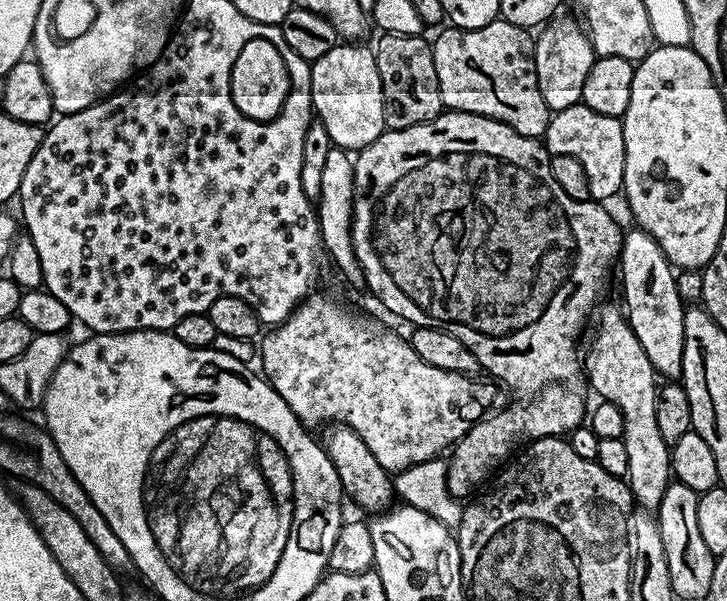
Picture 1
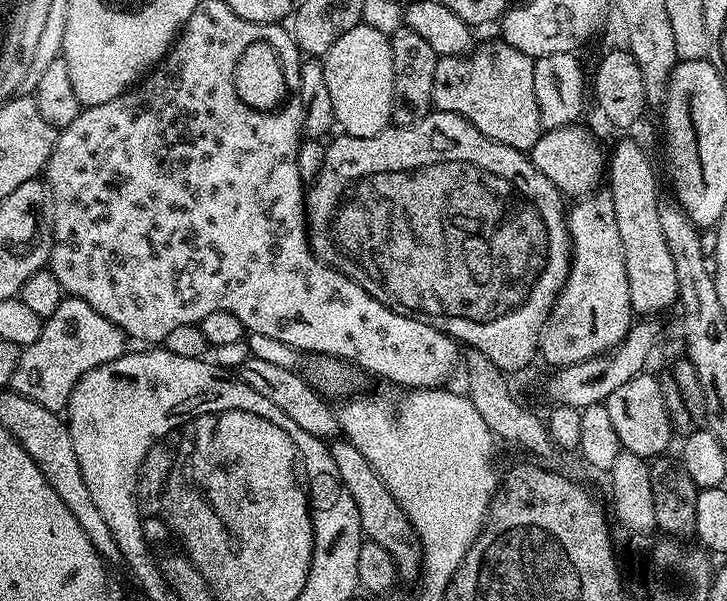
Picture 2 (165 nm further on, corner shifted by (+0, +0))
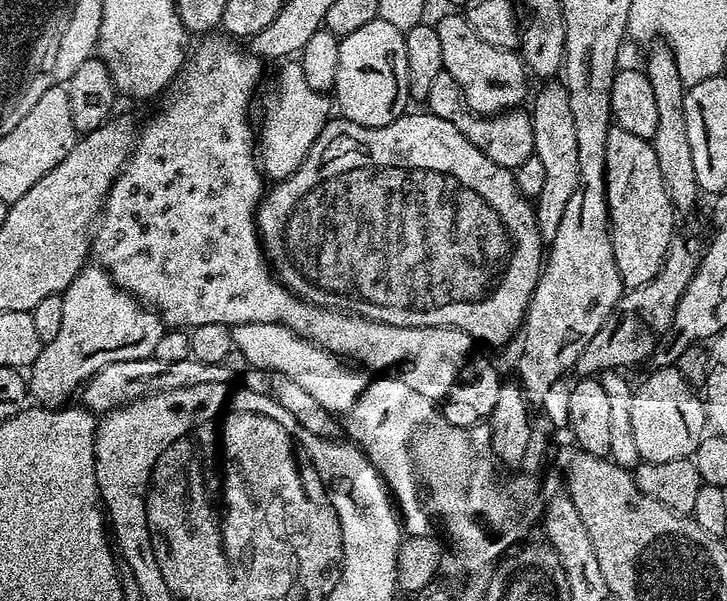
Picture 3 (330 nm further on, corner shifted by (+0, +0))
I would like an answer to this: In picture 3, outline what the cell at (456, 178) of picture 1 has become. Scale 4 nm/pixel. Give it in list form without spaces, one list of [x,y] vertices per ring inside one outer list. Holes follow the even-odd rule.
[[[427,110],[411,112],[377,128],[343,118],[329,119],[314,146],[310,146],[310,154],[306,154],[302,166],[298,166],[290,178],[273,183],[256,209],[256,230],[269,265],[280,283],[311,304],[347,310],[366,320],[386,322],[390,326],[457,328],[481,345],[504,344],[515,332],[517,335],[521,331],[524,317],[528,315],[528,303],[546,263],[546,241],[538,230],[533,201],[518,190],[513,169],[490,162],[490,158],[486,158],[486,154],[482,154],[482,150],[478,150],[478,146],[474,146],[458,126],[454,126],[454,122],[446,122],[446,118],[438,118]]]

